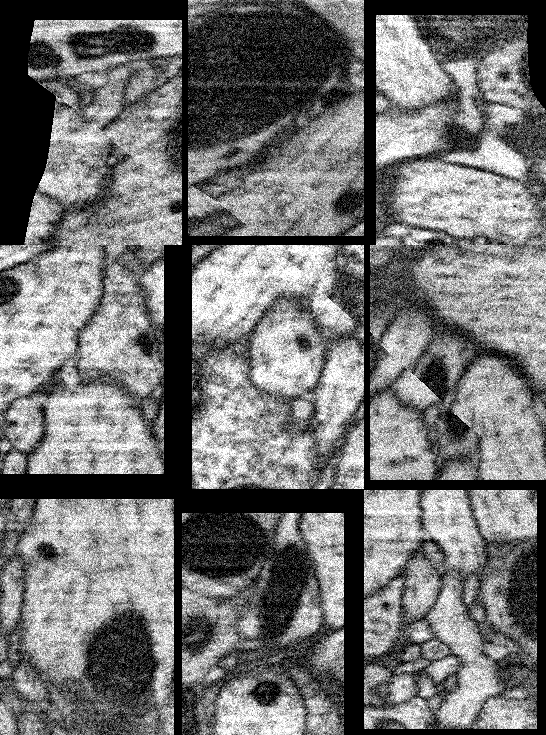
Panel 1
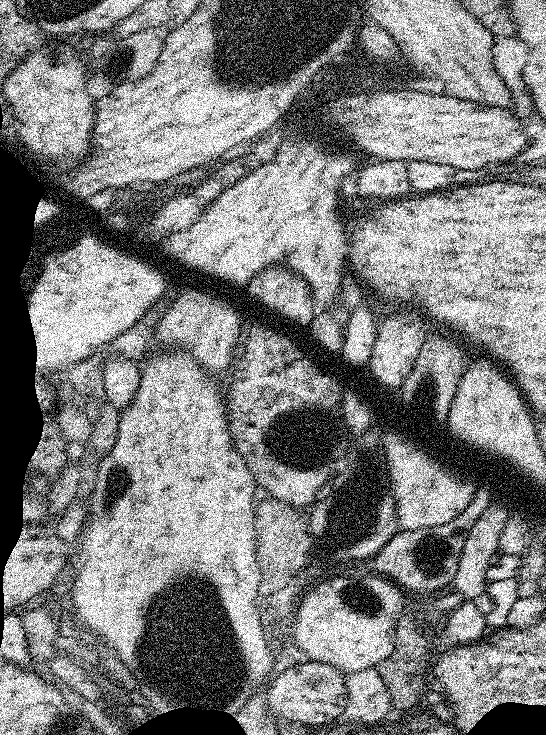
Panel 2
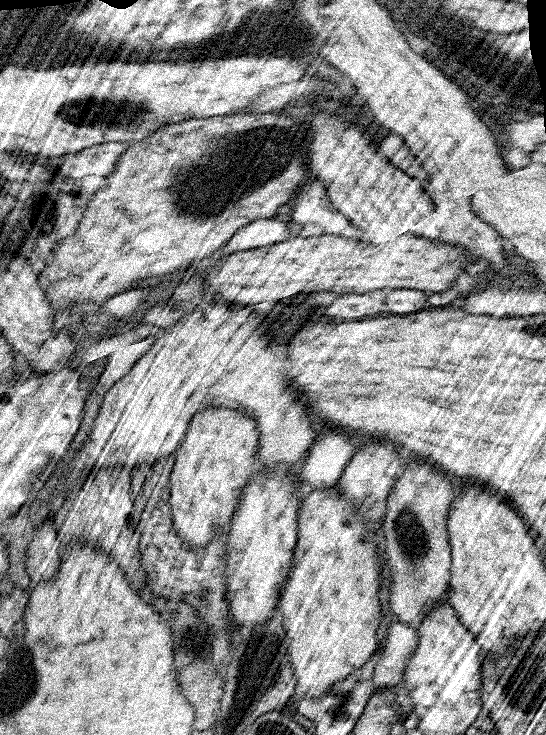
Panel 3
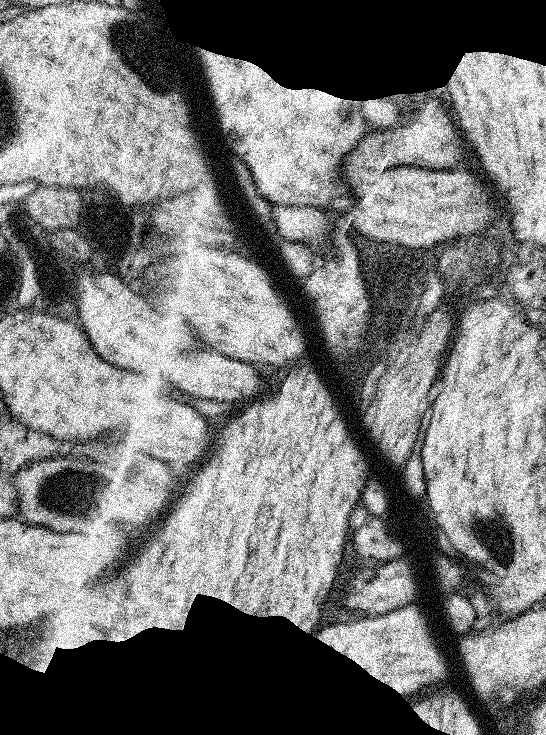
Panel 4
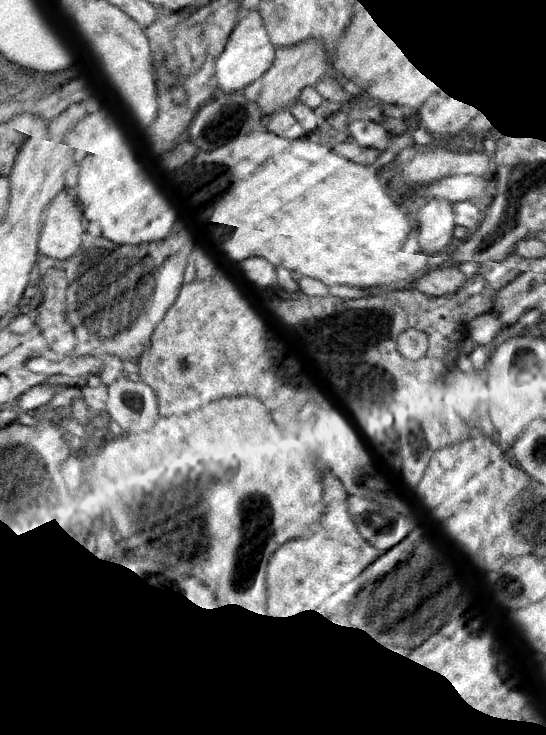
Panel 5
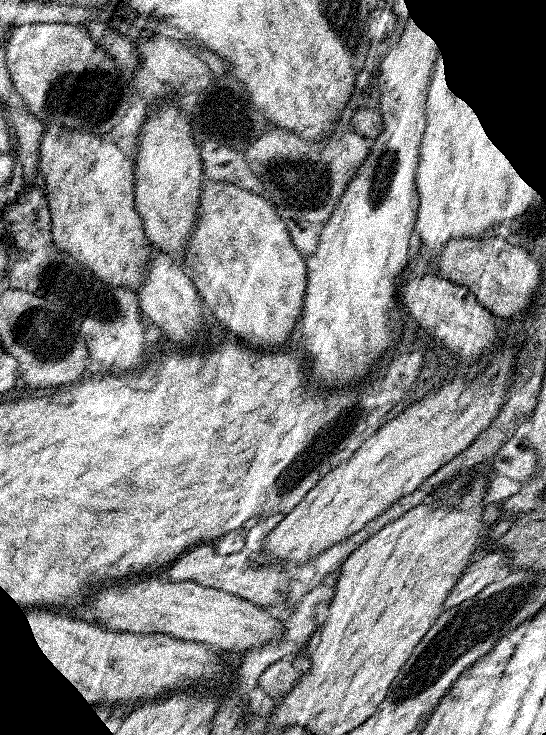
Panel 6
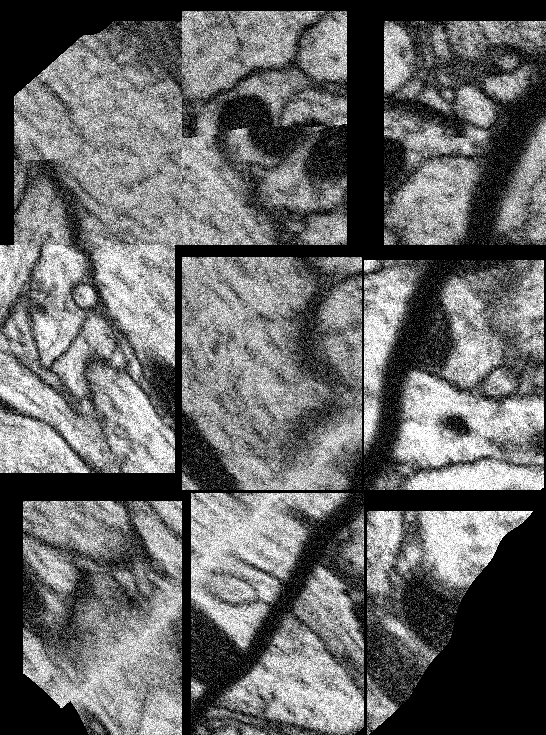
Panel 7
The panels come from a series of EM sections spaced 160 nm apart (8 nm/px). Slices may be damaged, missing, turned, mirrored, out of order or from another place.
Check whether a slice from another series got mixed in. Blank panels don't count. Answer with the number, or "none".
5

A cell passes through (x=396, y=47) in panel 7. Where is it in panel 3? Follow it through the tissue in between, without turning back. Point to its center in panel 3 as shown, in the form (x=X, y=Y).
(x=444, y=678)

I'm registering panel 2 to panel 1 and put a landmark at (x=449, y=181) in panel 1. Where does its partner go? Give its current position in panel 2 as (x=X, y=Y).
(x=458, y=109)

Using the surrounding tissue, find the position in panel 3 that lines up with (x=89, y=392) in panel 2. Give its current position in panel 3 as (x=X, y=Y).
(x=0, y=542)

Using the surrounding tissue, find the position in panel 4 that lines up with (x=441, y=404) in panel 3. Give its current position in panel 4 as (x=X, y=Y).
(x=265, y=507)

